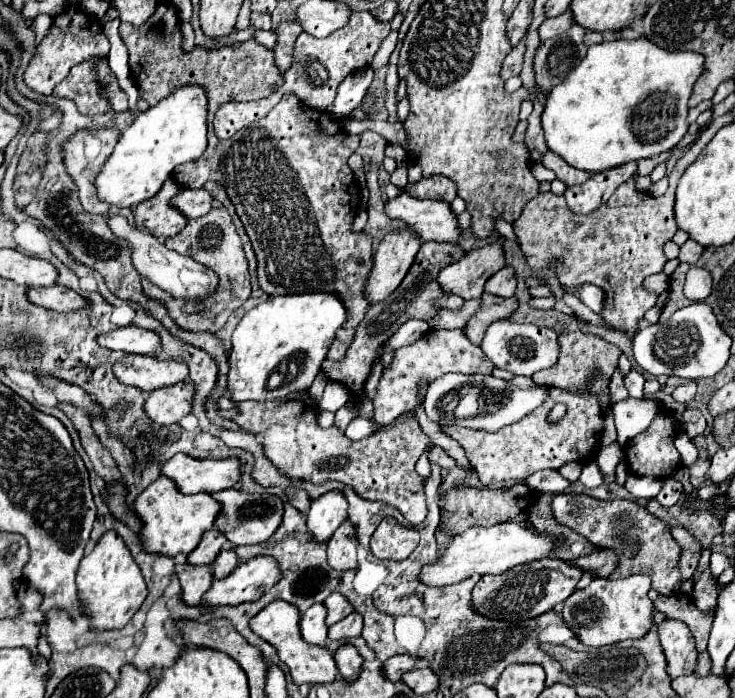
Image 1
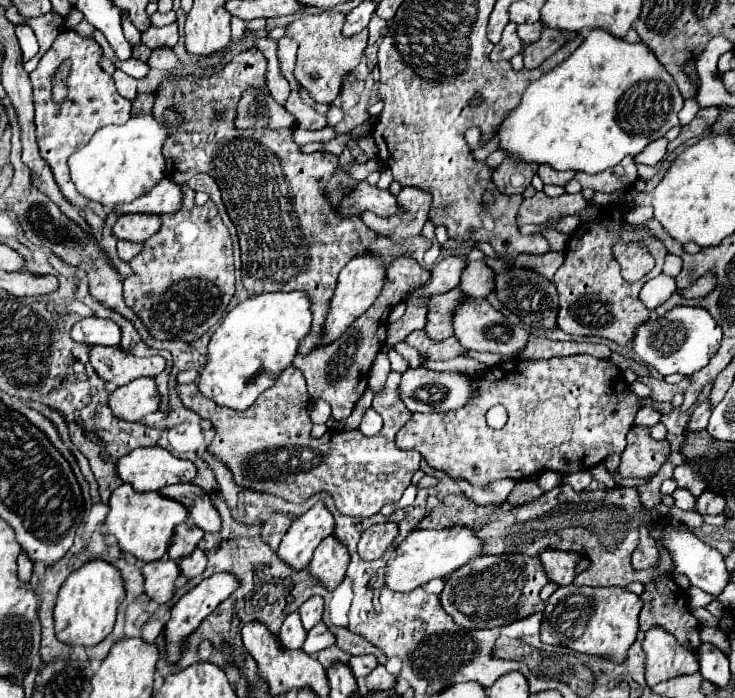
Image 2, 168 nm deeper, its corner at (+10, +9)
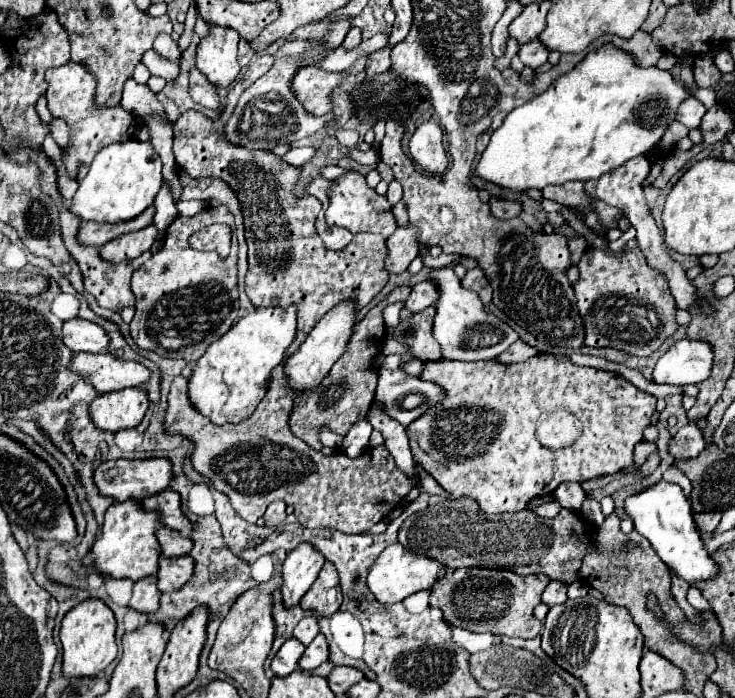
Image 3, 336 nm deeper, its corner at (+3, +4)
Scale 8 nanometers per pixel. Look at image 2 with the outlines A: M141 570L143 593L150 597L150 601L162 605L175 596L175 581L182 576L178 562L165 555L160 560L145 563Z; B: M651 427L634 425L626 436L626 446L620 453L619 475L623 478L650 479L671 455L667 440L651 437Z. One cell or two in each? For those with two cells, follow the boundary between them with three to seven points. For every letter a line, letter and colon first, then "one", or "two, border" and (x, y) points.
A: one
B: one

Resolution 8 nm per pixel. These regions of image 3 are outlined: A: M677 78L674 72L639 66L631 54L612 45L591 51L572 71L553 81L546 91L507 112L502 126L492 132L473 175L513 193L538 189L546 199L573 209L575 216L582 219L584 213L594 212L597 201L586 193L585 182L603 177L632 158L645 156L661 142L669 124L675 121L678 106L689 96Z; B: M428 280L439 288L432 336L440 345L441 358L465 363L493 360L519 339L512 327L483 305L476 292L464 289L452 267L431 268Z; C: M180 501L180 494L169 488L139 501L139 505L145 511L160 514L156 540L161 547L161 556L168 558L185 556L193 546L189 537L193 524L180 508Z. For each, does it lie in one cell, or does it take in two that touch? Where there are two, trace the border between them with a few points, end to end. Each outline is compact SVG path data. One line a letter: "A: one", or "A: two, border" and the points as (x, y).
A: two, border (584, 182), (582, 180), (568, 180), (561, 184), (546, 185), (541, 190)
B: one
C: two, border (160, 525), (172, 528), (188, 536)

